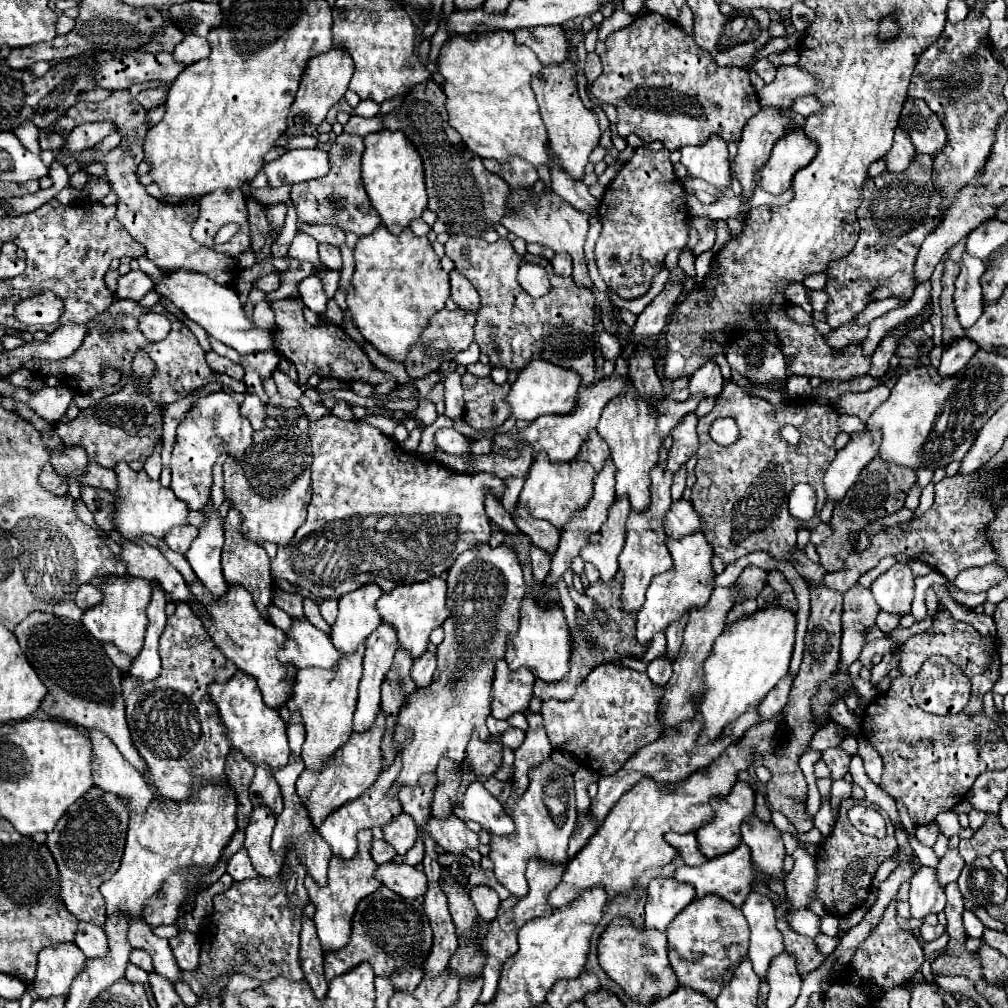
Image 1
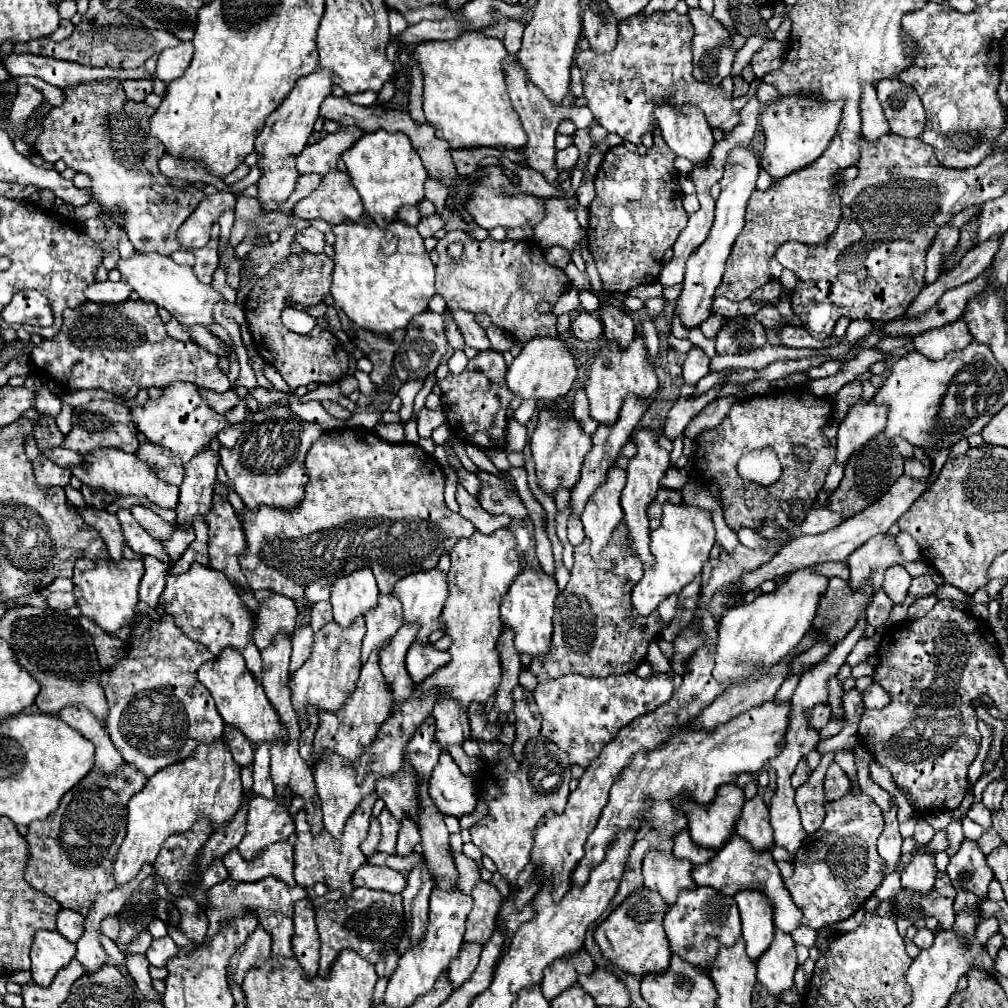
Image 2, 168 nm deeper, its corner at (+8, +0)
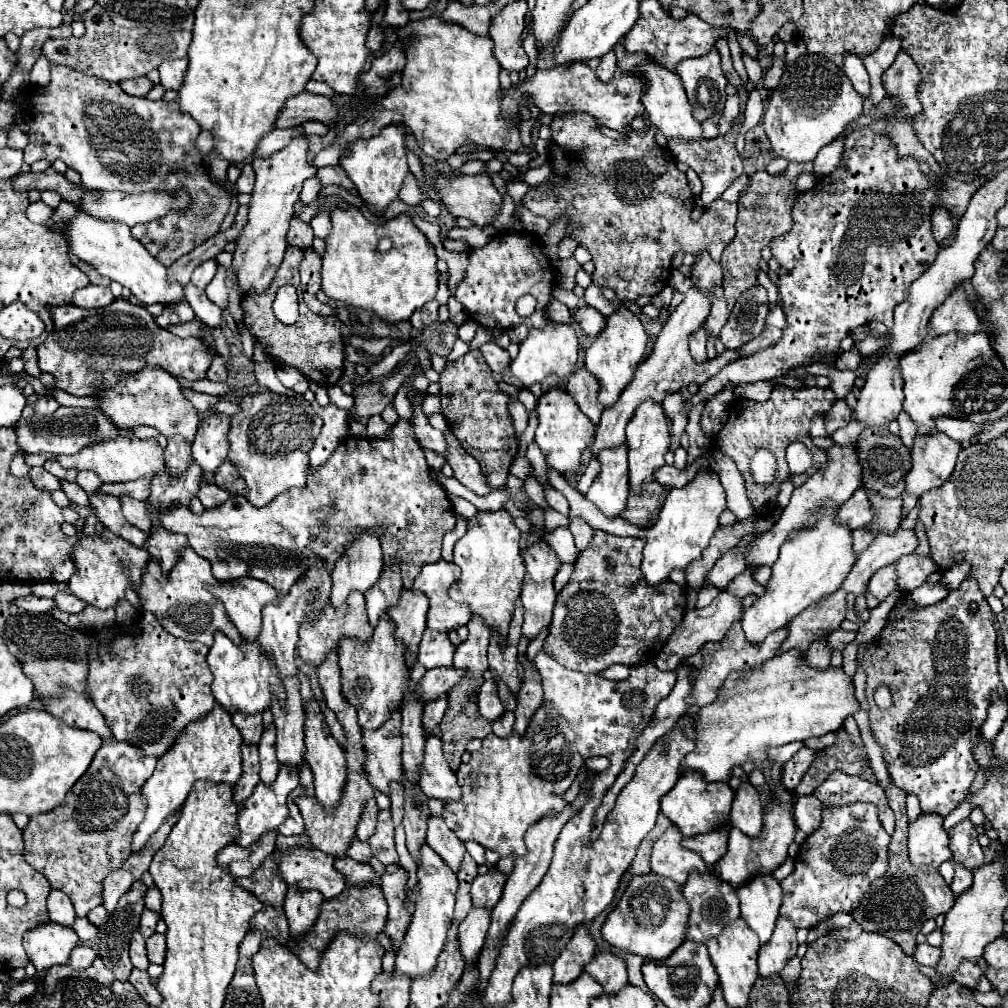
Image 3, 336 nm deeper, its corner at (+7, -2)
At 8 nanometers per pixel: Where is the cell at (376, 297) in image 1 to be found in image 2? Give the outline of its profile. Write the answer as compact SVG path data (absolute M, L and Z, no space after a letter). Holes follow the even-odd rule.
M363 214L359 222L333 226L333 234L337 242L331 296L351 322L375 334L391 334L407 328L415 314L427 310L429 300L435 296L435 266L417 228L395 220L387 230L381 230Z

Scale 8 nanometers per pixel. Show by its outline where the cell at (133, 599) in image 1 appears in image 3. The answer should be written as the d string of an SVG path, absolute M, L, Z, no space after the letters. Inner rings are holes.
M104 528L104 532L100 534L92 534L92 536L80 536L80 540L76 542L76 546L72 548L72 560L74 560L74 576L70 578L68 586L70 592L76 594L78 598L82 598L84 602L96 606L96 608L110 608L116 606L116 602L120 598L124 598L126 588L132 586L132 580L140 580L142 576L142 568L148 562L148 550L132 546L128 540L108 532ZM122 566L130 568L130 576L128 578L122 572Z

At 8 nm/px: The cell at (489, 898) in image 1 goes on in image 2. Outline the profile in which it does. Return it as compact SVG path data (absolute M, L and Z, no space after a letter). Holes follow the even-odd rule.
M453 852L453 858L455 858L455 866L459 870L459 888L461 888L463 894L471 894L473 888L475 888L475 884L481 882L479 868L463 852Z

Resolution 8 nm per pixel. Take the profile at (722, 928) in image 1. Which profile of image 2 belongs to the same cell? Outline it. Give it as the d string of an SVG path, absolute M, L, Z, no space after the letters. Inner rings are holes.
M709 886L685 890L679 894L675 906L671 906L663 918L663 928L669 940L671 954L681 956L691 966L709 974L711 962L719 954L719 948L729 948L741 936L739 910L733 898L715 892Z

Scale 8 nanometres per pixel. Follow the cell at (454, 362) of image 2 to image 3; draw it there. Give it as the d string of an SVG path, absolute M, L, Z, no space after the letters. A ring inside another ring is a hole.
M466 321L458 329L458 337L462 341L470 343L475 336L477 328L478 324L476 322Z

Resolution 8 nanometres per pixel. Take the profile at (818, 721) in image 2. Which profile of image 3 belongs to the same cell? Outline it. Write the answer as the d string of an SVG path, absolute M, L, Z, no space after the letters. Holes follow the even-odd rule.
M796 650L774 656L764 664L748 668L744 672L730 674L720 690L720 694L728 694L728 696L718 696L712 704L704 706L696 716L696 734L698 734L696 748L682 760L680 772L688 768L702 770L708 782L716 782L716 780L728 782L728 776L734 766L742 766L744 762L754 762L754 760L766 760L768 748L784 746L796 740L802 742L812 736L824 736L828 732L836 732L838 728L842 728L844 720L860 708L858 700L854 698L854 690L856 690L854 680L842 668L828 666L826 670L816 670L806 662L806 658L804 662L800 662L800 658L796 658Z

